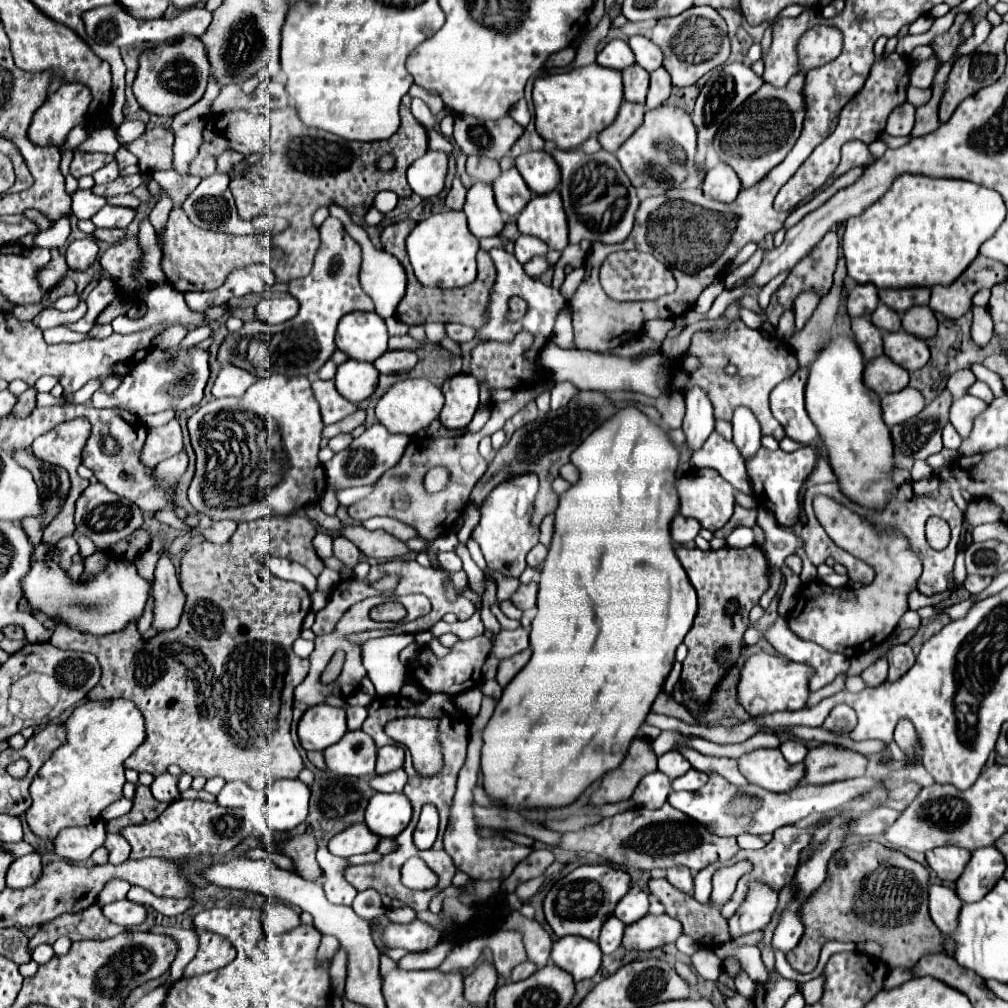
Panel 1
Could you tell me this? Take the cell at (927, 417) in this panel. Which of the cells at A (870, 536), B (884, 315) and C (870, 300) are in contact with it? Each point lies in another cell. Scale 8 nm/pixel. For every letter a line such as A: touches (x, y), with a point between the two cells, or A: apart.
A: apart
B: apart
C: apart

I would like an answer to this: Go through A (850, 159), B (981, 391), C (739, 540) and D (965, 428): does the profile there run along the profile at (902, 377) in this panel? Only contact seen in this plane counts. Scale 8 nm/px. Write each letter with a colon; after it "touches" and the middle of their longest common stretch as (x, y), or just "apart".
A: apart
B: apart
C: apart
D: apart

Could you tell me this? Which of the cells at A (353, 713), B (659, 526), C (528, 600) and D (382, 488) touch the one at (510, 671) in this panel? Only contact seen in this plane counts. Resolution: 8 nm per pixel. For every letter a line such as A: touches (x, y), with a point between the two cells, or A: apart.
A: apart
B: touches (522, 667)
C: apart
D: apart

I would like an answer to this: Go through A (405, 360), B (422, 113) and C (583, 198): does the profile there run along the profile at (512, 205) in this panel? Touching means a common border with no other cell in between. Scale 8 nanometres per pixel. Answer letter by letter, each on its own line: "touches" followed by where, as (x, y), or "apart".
A: apart
B: apart
C: apart

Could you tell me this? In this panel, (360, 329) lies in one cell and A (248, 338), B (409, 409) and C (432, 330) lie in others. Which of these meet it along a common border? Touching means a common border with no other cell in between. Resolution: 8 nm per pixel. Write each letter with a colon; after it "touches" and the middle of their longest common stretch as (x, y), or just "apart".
A: touches (341, 318)
B: apart
C: apart

